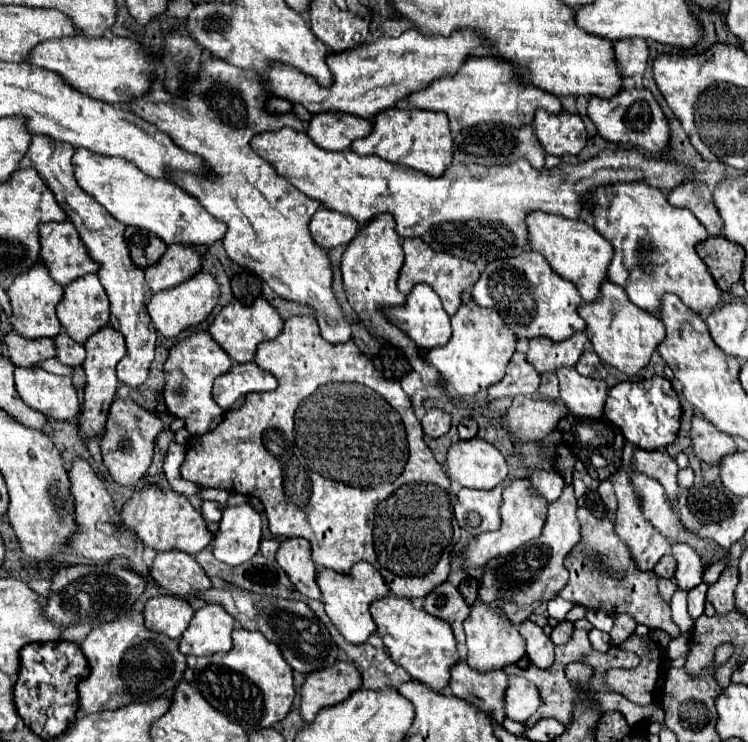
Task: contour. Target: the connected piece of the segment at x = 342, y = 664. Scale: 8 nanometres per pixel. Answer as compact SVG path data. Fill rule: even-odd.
M337 661L329 669L307 675L301 687L299 713L305 723L311 723L323 707L345 701L353 689L361 687L361 675L351 661Z

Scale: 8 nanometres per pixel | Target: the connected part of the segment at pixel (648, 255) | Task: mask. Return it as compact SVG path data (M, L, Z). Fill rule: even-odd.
M639 181L639 183L615 183L615 185L599 187L593 193L591 215L593 215L593 227L605 239L609 239L615 249L615 257L609 265L609 281L621 285L637 307L649 313L659 313L661 297L665 293L675 293L697 315L701 315L703 311L709 313L721 307L721 301L719 301L721 289L717 287L711 273L707 271L707 265L699 259L695 251L695 247L701 241L705 241L709 233L705 231L705 227L699 223L699 219L691 211L673 207L659 189Z

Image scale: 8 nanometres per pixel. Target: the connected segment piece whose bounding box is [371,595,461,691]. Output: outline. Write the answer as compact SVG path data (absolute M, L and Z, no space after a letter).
M387 595L385 601L373 603L371 615L377 623L377 633L381 635L395 665L409 671L413 679L425 683L433 691L443 691L449 685L449 671L461 657L457 653L457 641L447 621L441 621L423 609L415 609L409 599L399 599L393 595Z

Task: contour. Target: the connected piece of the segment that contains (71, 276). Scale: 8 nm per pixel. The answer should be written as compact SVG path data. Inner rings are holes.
M71 221L41 225L41 259L53 281L63 287L83 275L97 273L99 269L99 263L89 257Z

